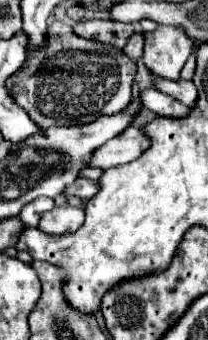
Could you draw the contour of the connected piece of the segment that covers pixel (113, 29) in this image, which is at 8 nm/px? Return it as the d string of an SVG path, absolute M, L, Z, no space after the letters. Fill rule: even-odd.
M85 20L75 26L75 34L87 40L95 40L101 44L111 44L117 48L123 48L129 40L129 36L135 32L129 24L119 24L113 20Z

